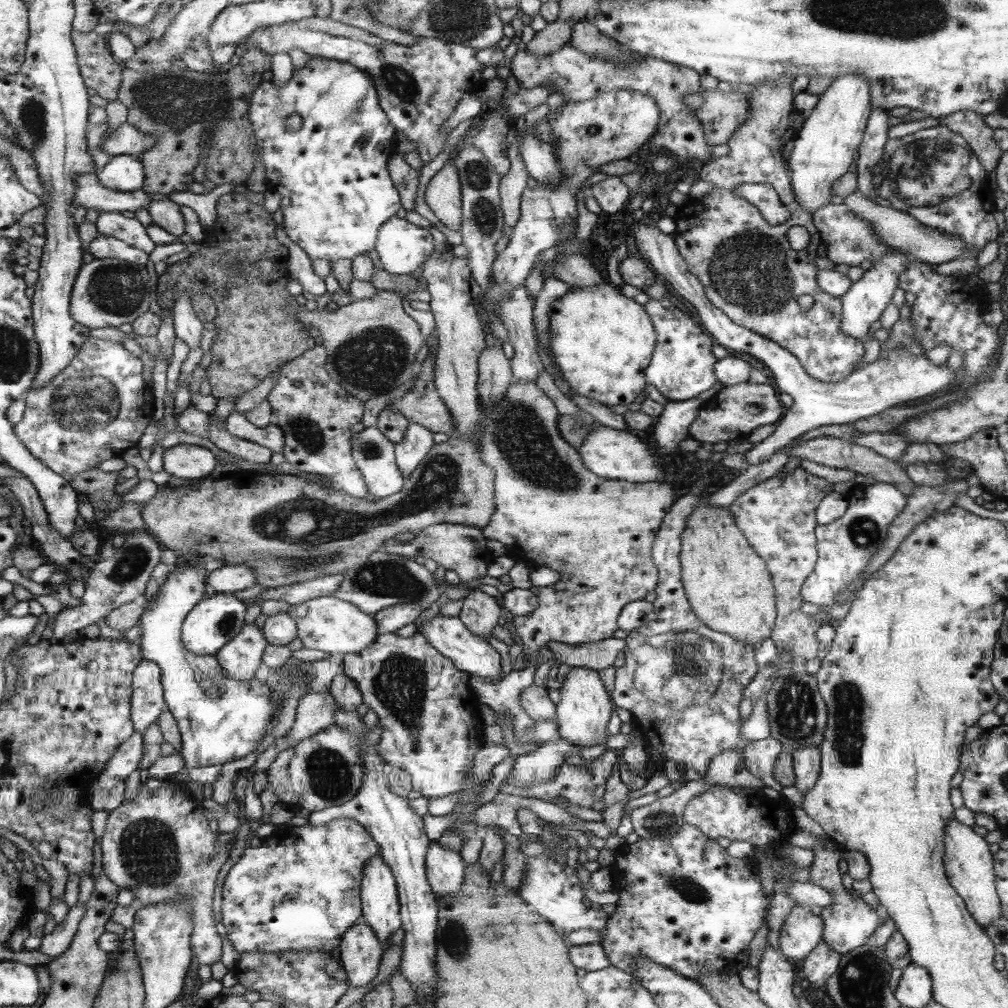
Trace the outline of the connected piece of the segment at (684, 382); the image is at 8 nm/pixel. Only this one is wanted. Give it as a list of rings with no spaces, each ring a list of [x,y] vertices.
[[[666,298],[650,299],[643,307],[657,332],[657,343],[650,364],[644,370],[646,382],[674,402],[696,398],[714,386],[718,382],[713,371],[717,361],[712,353],[714,340],[704,327]]]

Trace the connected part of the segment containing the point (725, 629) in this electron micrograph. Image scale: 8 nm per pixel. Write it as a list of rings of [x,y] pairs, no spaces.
[[[704,494],[681,534],[679,560],[682,582],[691,609],[708,628],[757,646],[771,638],[777,617],[775,588],[766,563],[736,528],[728,508],[714,508]]]

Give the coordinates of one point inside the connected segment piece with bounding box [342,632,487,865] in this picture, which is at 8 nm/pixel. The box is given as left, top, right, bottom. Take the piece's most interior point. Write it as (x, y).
(430, 727)

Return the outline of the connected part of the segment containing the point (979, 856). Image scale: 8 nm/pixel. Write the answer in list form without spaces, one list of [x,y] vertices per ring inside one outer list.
[[[951,818],[944,831],[945,853],[943,863],[945,873],[956,893],[963,898],[966,909],[973,916],[974,921],[984,930],[996,919],[1002,919],[1000,897],[996,888],[994,874],[994,859],[988,843],[984,837],[978,835],[970,826]]]

